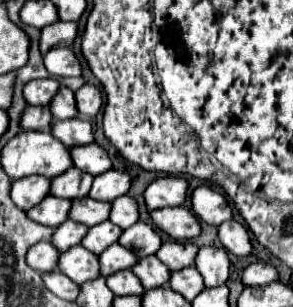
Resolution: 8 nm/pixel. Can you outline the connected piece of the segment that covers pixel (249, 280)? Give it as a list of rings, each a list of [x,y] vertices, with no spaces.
[[[253,262],[243,270],[243,284],[245,286],[265,286],[277,280],[277,270],[265,262]]]

